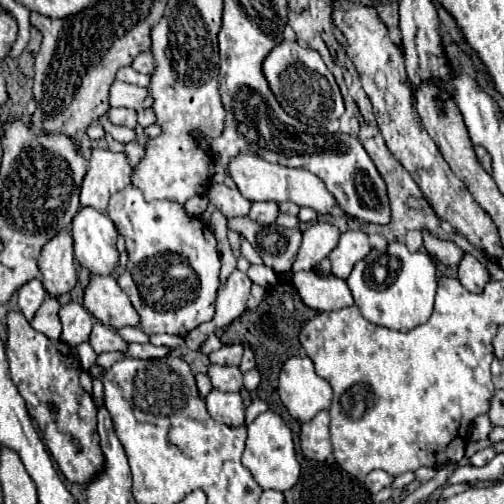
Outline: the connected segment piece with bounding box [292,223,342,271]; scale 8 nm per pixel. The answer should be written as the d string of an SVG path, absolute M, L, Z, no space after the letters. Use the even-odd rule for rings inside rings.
M314 223L304 231L304 241L300 245L298 261L292 271L312 271L330 251L338 245L340 229L332 223Z

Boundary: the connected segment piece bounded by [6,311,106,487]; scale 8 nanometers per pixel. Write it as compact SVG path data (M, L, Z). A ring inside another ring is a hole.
M10 311L6 317L8 341L6 357L10 363L10 379L28 405L30 417L42 427L42 439L58 463L60 471L70 483L88 485L104 471L106 459L96 431L98 407L90 393L80 385L80 361L74 349L62 341L50 341L46 335L34 331L20 311Z

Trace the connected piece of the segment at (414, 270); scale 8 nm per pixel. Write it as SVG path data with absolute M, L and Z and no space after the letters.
M388 243L384 255L370 251L366 259L356 263L348 279L348 287L360 313L370 323L384 325L396 331L410 331L430 319L436 285L438 277L430 255L426 251L410 253L404 243Z

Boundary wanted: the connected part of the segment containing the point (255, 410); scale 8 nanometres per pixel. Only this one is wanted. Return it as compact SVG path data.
M255 399L245 411L245 424L249 425L260 413L269 409L268 405L260 400Z

